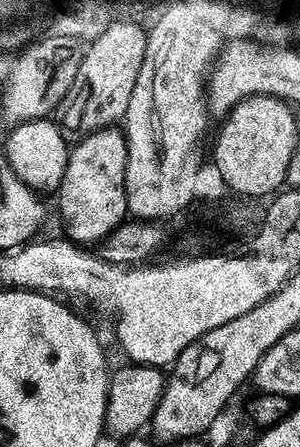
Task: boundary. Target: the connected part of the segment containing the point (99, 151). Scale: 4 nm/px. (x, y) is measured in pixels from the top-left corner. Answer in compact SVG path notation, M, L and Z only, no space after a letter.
M117 126L94 130L70 149L67 168L57 191L64 235L78 244L95 244L126 219L126 140Z

